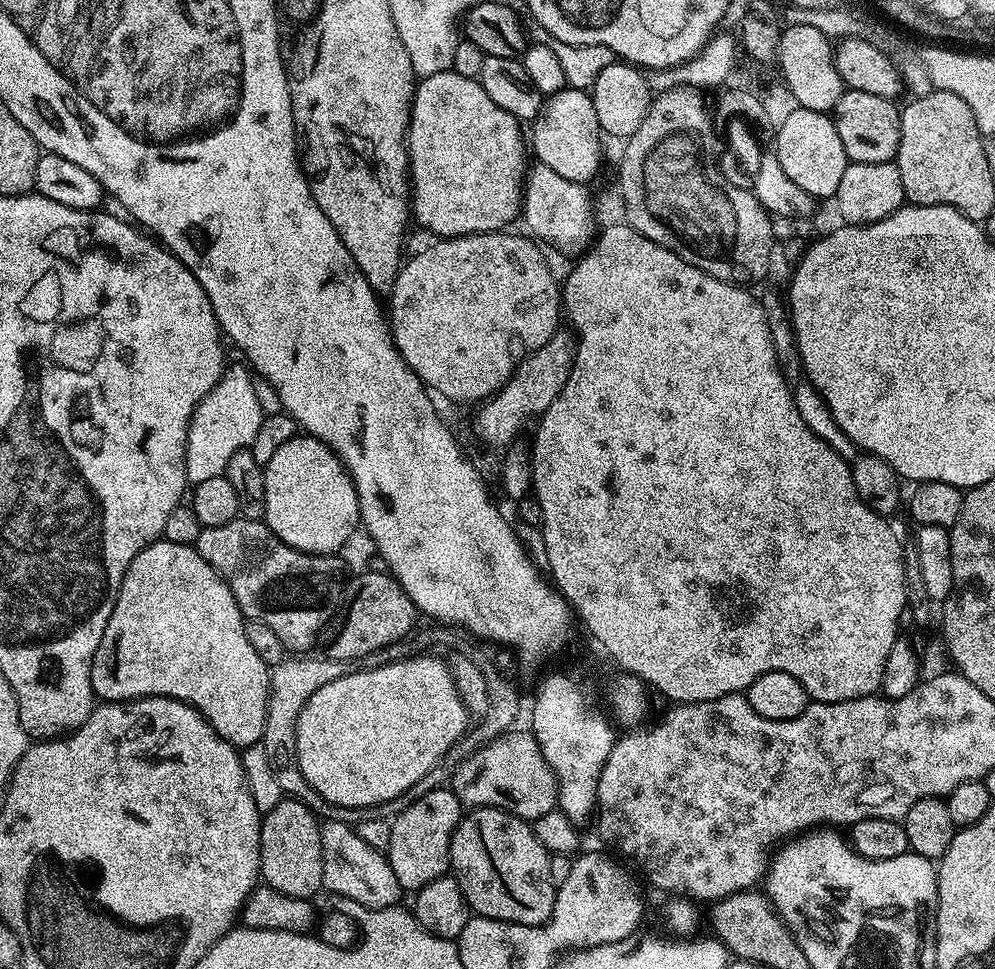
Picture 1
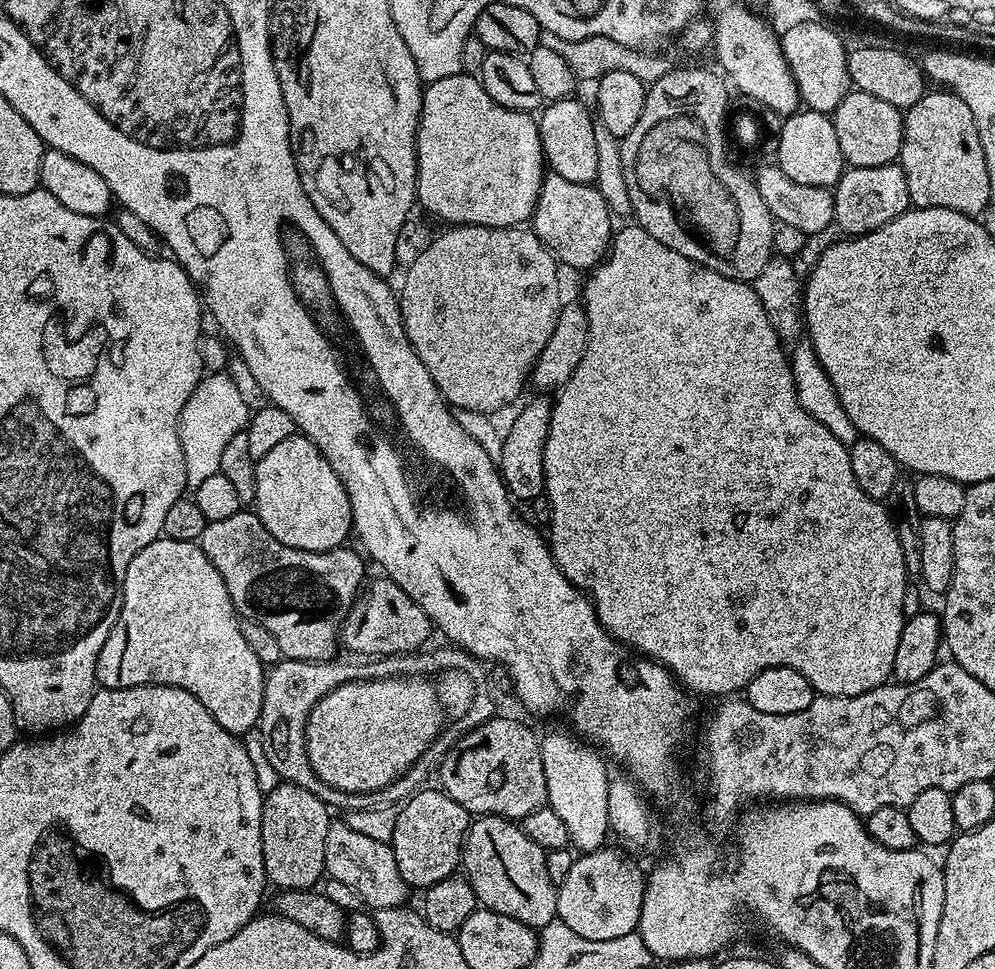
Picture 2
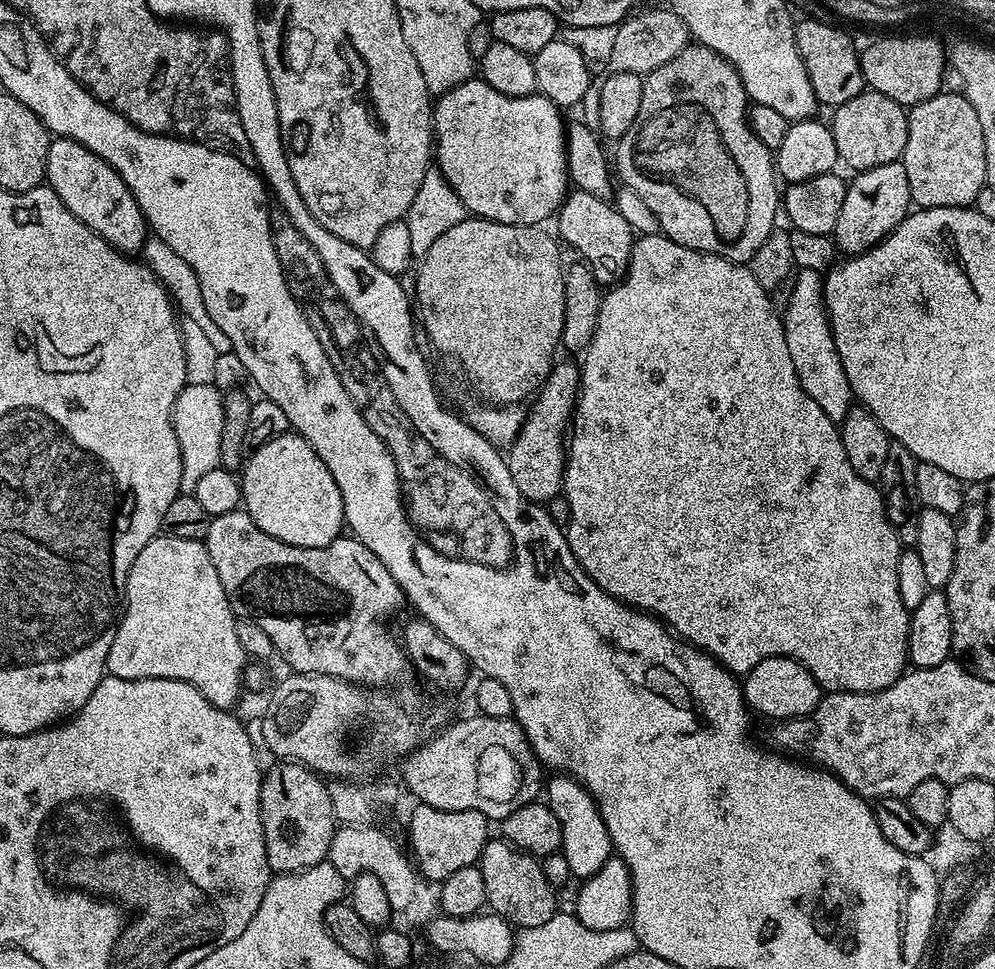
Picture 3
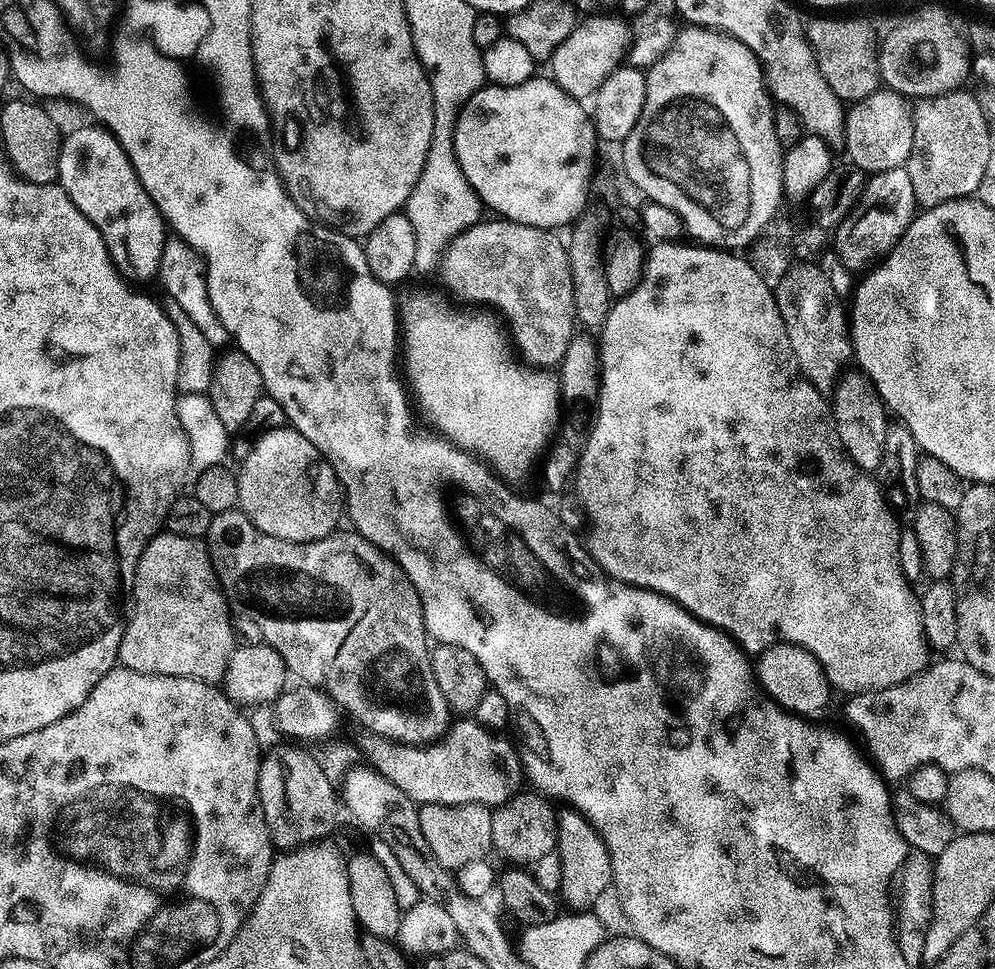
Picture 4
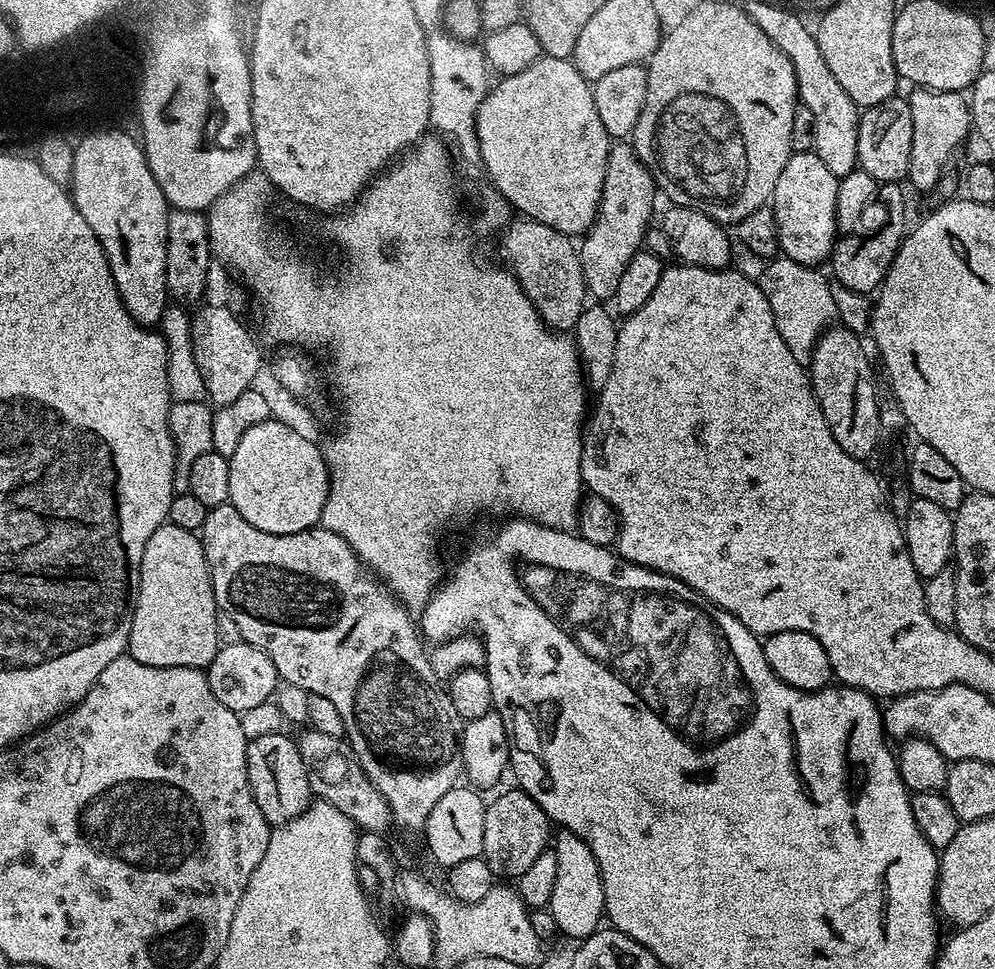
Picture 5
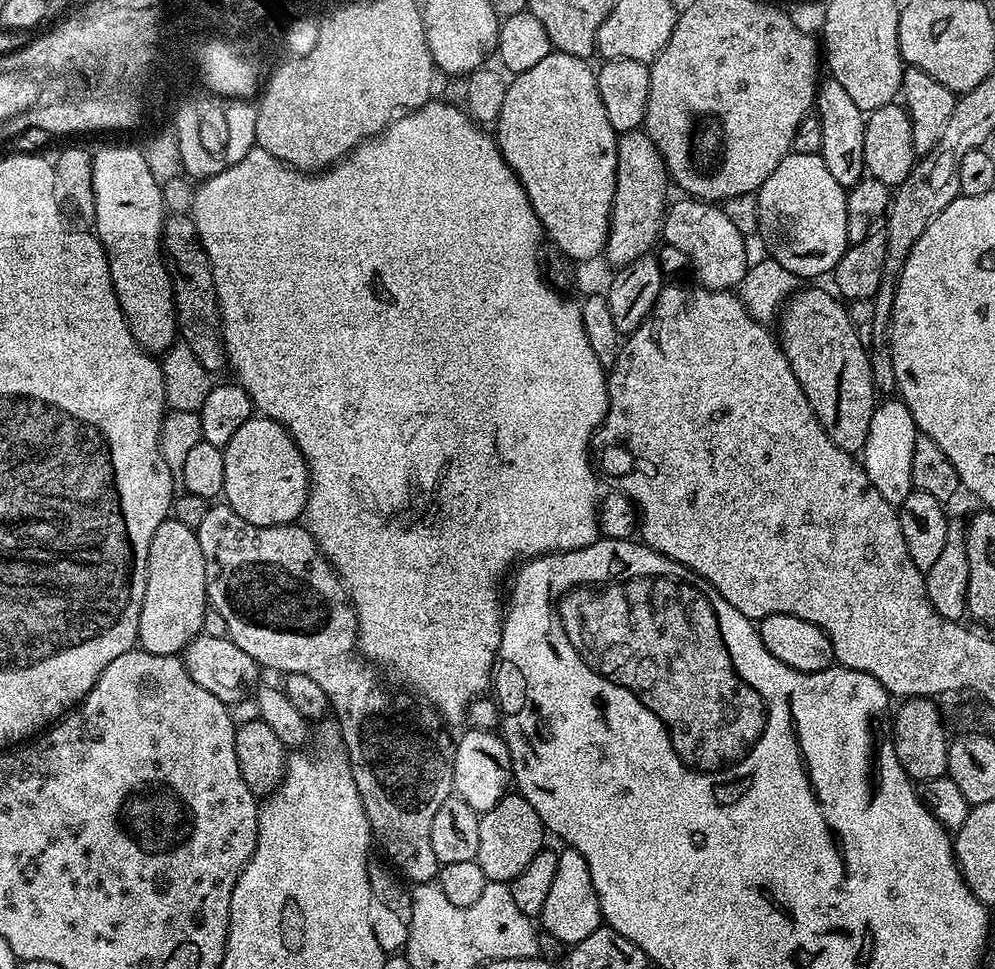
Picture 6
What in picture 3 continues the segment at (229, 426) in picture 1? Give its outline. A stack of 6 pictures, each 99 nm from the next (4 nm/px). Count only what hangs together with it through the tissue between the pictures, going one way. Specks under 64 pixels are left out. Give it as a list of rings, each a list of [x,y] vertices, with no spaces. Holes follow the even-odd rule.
[[[187,383],[174,402],[172,425],[182,454],[181,493],[195,493],[198,481],[219,465],[224,433],[224,396],[218,389],[216,384]]]

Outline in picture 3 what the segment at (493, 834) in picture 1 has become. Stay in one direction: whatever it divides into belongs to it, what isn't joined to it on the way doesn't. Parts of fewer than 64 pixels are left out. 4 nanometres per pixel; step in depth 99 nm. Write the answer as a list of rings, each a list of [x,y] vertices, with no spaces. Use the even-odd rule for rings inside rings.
[[[492,838],[482,850],[478,867],[482,882],[486,882],[487,907],[510,925],[520,930],[533,928],[542,926],[542,922],[550,922],[550,918],[557,915],[557,889],[546,882],[546,874],[542,874],[542,866],[537,857],[520,851],[503,838]]]

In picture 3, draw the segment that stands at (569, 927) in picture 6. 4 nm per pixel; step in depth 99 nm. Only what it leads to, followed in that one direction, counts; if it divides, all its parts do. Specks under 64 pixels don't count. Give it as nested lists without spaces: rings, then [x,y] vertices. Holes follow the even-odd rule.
[[[556,774],[546,784],[546,803],[550,810],[554,810],[554,818],[562,826],[562,842],[560,851],[570,865],[573,877],[583,882],[598,874],[606,861],[613,859],[614,849],[612,839],[606,830],[606,822],[602,822],[602,814],[598,810],[595,798],[584,788],[575,776]]]

